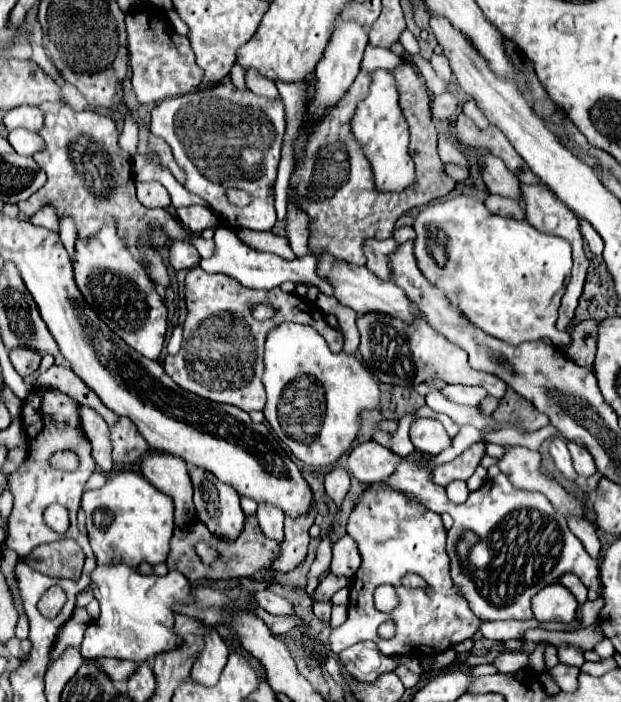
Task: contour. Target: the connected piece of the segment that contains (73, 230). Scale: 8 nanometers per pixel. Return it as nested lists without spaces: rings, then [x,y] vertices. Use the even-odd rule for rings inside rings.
[[[59,217],[59,235],[61,235],[61,241],[63,241],[67,253],[73,255],[73,245],[77,239],[77,227],[73,225],[73,221],[69,221],[67,217]]]

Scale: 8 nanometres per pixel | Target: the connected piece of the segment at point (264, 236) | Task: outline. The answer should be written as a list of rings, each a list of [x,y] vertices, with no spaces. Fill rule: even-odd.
[[[241,229],[241,231],[237,231],[237,235],[241,237],[241,241],[251,245],[253,249],[269,251],[269,253],[275,253],[275,255],[285,257],[285,259],[296,258],[295,253],[289,247],[287,237],[279,237],[271,231],[265,233],[265,231],[249,231],[249,229]]]

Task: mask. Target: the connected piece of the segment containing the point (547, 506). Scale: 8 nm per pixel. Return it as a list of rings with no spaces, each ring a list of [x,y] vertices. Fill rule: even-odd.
[[[419,451],[405,457],[395,473],[389,479],[383,479],[383,483],[409,497],[409,501],[417,501],[435,513],[449,513],[453,517],[453,527],[447,533],[451,577],[461,587],[471,611],[481,621],[531,619],[533,595],[565,573],[579,575],[589,589],[595,589],[601,595],[599,561],[585,551],[583,543],[569,531],[565,517],[545,495],[517,489],[511,485],[509,477],[499,473],[497,477],[487,479],[481,489],[471,491],[463,505],[455,505],[449,501],[443,487],[429,481],[429,469],[415,467],[415,461],[421,457]],[[467,531],[475,533],[477,541],[469,547],[469,555],[459,557],[457,543]]]

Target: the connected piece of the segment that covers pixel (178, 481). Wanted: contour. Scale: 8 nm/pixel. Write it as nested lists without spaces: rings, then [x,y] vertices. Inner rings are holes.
[[[149,451],[141,461],[141,473],[155,489],[173,497],[177,525],[193,521],[193,489],[187,473],[187,463],[181,457]]]

